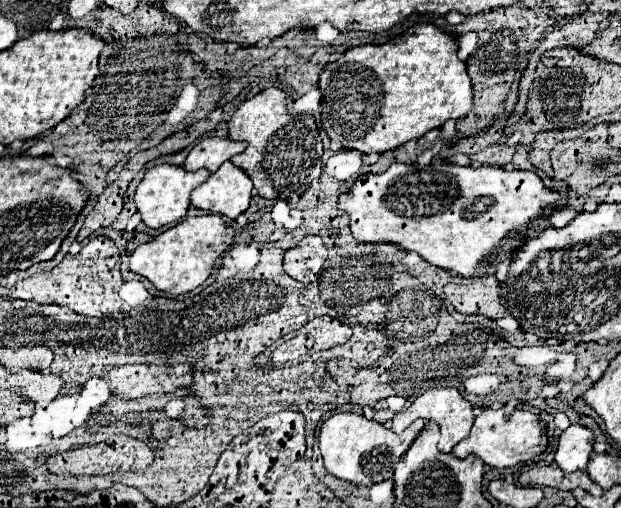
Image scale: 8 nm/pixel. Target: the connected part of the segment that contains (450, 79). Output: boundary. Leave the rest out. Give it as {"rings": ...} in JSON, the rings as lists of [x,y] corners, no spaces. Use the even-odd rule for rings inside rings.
{"rings":[[[429,23],[414,25],[397,36],[395,43],[367,44],[347,50],[343,58],[327,64],[327,68],[321,72],[319,90],[323,94],[321,122],[329,140],[363,154],[395,150],[409,140],[421,138],[433,128],[441,128],[451,118],[465,118],[473,108],[473,88],[465,62],[457,58],[457,40]]]}

